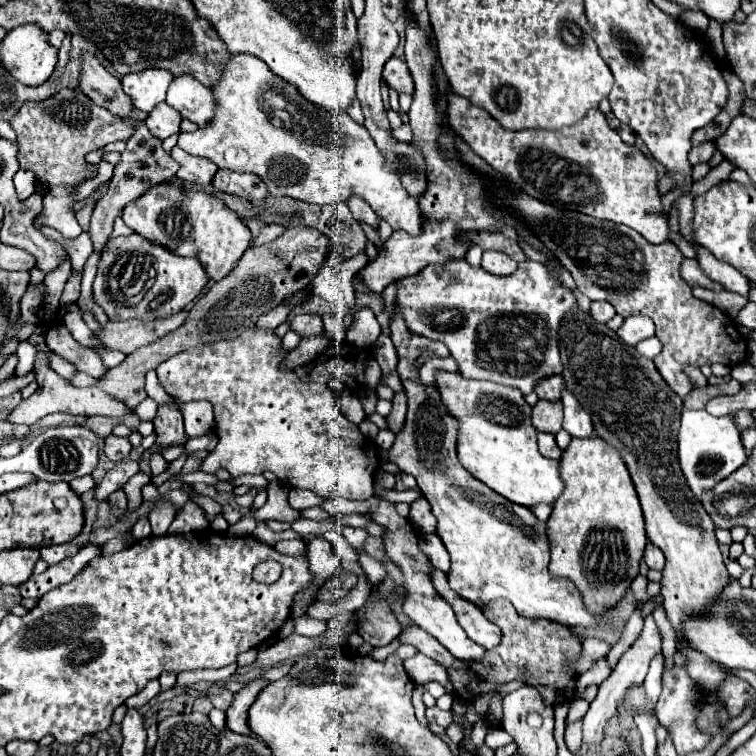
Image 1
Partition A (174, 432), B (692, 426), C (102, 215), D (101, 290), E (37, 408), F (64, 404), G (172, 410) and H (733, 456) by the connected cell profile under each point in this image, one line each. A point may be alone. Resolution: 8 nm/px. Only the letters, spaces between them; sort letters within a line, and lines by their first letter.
A G
B H
C
D
E F

